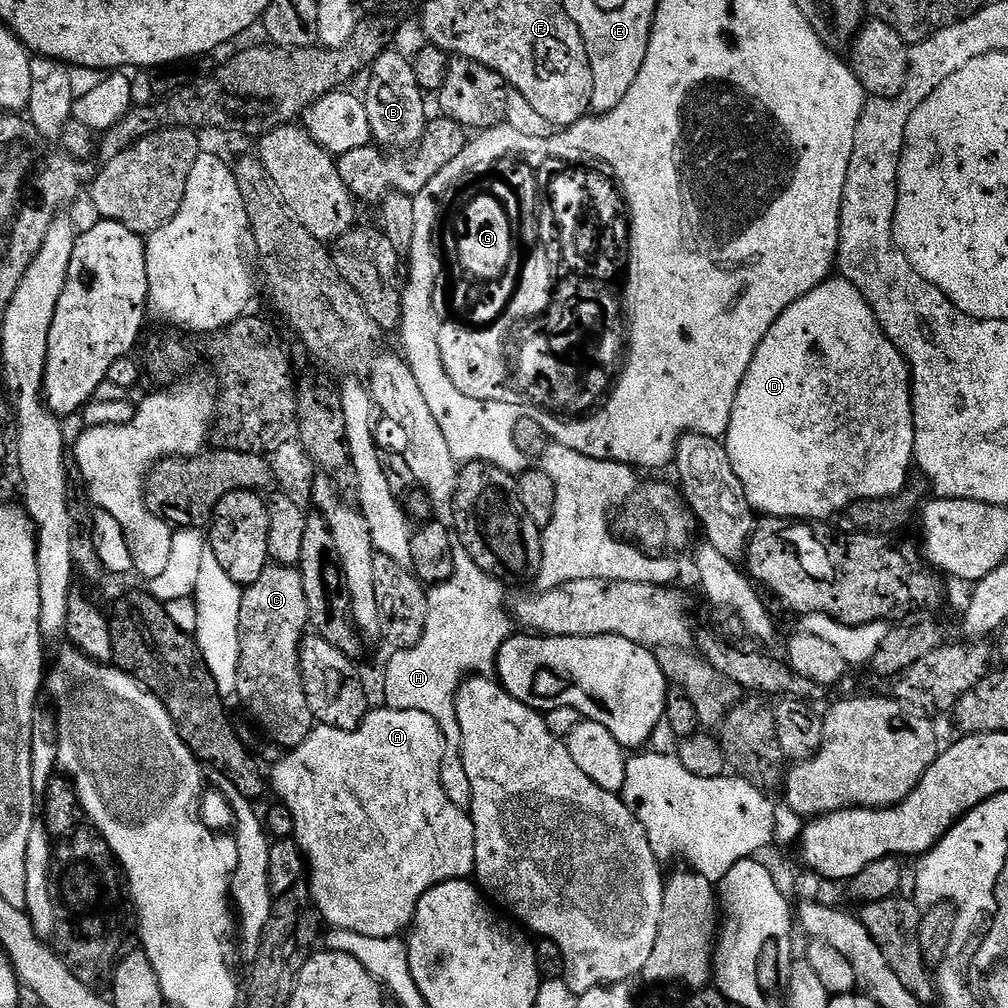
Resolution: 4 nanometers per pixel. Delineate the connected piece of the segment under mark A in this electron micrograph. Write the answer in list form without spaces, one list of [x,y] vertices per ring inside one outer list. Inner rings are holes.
[[[387,706],[369,711],[362,723],[354,730],[338,730],[325,724],[313,727],[312,733],[297,748],[291,749],[276,764],[270,776],[270,788],[277,792],[279,803],[294,814],[294,837],[296,844],[306,857],[306,868],[310,873],[312,901],[320,912],[320,919],[332,928],[350,930],[354,934],[366,934],[366,938],[390,938],[400,936],[411,925],[418,902],[426,890],[438,886],[447,880],[462,880],[471,877],[476,871],[474,858],[474,826],[472,817],[465,809],[454,806],[448,797],[449,789],[440,778],[442,770],[442,754],[444,739],[438,730],[438,722],[430,718],[430,714],[422,714],[422,710],[398,710]]]

